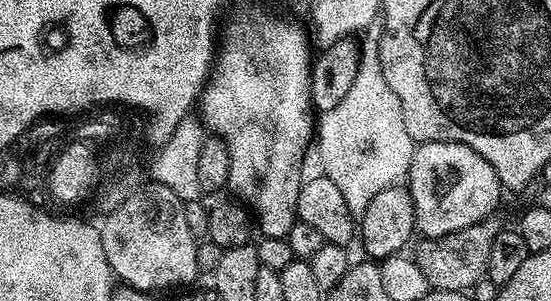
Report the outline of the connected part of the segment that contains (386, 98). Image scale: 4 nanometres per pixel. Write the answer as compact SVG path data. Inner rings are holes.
M374 22L363 31L359 70L347 95L338 106L326 109L317 124L317 143L322 173L331 178L355 220L366 213L379 191L402 181L409 172L417 146L403 123L402 107L387 86L379 62L378 46L384 25Z

